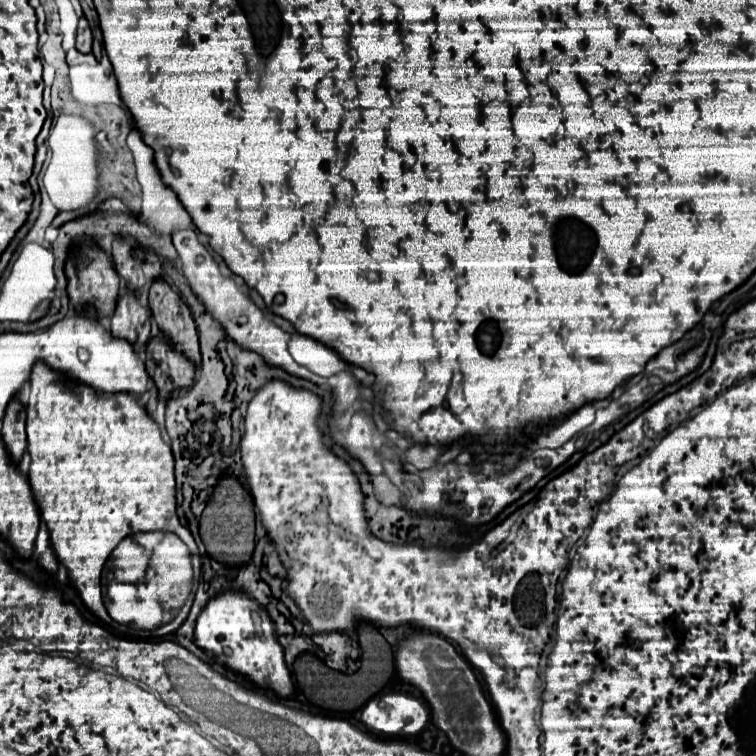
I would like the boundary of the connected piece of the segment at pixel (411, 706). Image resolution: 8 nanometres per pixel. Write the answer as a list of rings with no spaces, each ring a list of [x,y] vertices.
[[[385,694],[367,702],[361,722],[377,736],[417,736],[429,720],[427,706],[409,694]]]

